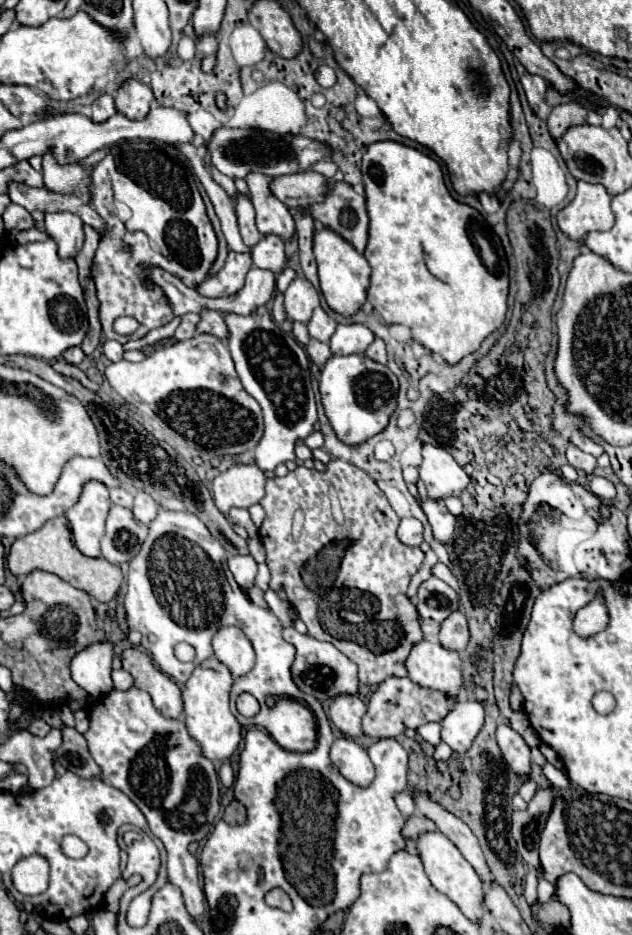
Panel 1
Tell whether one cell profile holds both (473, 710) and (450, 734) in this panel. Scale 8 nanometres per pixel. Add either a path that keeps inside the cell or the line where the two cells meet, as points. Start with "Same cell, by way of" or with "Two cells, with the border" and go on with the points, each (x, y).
Same cell, by way of (459, 722)

